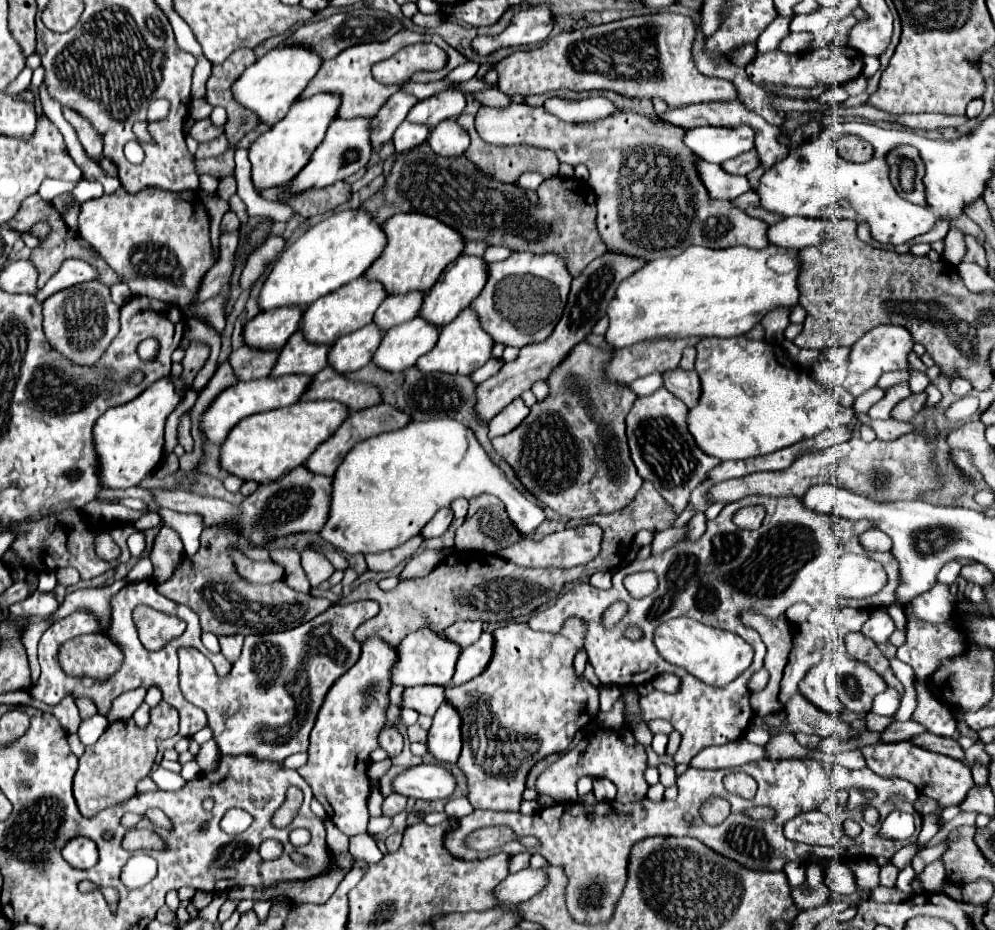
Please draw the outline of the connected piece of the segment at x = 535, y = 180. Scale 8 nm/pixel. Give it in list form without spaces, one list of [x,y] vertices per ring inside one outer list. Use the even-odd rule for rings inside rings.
[[[526,172],[526,174],[522,174],[518,178],[518,184],[524,186],[524,188],[530,188],[530,190],[536,190],[542,180],[544,180],[542,174],[538,174],[538,172]]]

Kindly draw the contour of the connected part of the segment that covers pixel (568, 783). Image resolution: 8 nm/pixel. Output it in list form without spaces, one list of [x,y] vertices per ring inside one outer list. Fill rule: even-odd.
[[[602,728],[600,732],[586,732],[576,748],[562,754],[554,764],[550,764],[536,780],[536,792],[548,794],[558,802],[576,802],[576,782],[582,776],[608,778],[616,784],[616,802],[642,802],[646,798],[649,785],[644,780],[646,770],[646,750],[640,744],[628,746],[616,730]]]

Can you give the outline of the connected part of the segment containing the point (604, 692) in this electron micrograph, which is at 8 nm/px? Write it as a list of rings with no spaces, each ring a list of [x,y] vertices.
[[[600,686],[600,710],[602,712],[610,710],[618,696],[620,696],[618,686]]]

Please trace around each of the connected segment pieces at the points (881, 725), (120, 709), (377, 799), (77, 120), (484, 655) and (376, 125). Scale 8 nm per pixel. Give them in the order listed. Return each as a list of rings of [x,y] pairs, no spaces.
[[[868,713],[866,715],[868,731],[882,731],[885,729],[885,723],[889,726],[894,721],[892,716],[880,716],[873,713]]]
[[[139,687],[116,698],[112,702],[112,707],[107,715],[109,724],[131,717],[133,712],[144,702],[146,692],[145,688]]]
[[[374,790],[372,796],[368,798],[368,810],[372,816],[382,816],[382,802],[384,802],[384,796],[378,790]]]
[[[62,106],[62,114],[64,114],[64,118],[76,128],[78,138],[80,138],[84,150],[86,150],[90,156],[94,156],[94,158],[100,156],[100,154],[102,154],[102,138],[100,138],[100,134],[90,126],[88,118],[82,118],[82,114],[78,114],[76,110],[64,108],[64,106]]]
[[[484,632],[476,644],[462,650],[452,682],[454,684],[470,682],[478,674],[482,674],[482,670],[486,670],[492,656],[494,656],[494,636],[492,632]]]
[[[398,92],[394,94],[386,106],[380,108],[380,112],[372,120],[372,144],[374,148],[382,142],[388,142],[394,136],[394,130],[406,120],[406,114],[412,110],[412,106],[418,102],[412,94]]]

